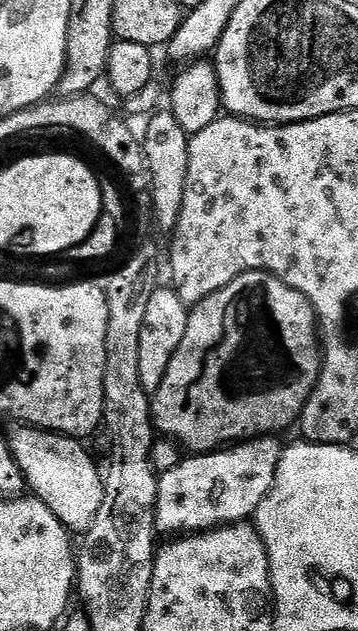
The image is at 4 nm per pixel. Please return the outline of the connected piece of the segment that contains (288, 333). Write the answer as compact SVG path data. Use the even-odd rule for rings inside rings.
M245 272L240 274L240 278L228 282L228 286L216 290L216 294L193 305L188 318L188 330L184 333L184 342L180 342L180 350L176 350L176 354L172 354L172 363L168 366L168 374L164 374L164 382L160 382L160 390L156 390L152 394L150 414L155 429L163 437L169 438L181 446L187 453L217 452L219 448L233 446L244 440L282 434L278 432L284 431L289 424L297 425L302 411L306 409L308 398L314 393L314 388L318 384L320 373L322 373L322 350L318 334L318 319L308 298L304 298L304 294L292 290L292 286L288 286L270 272Z

